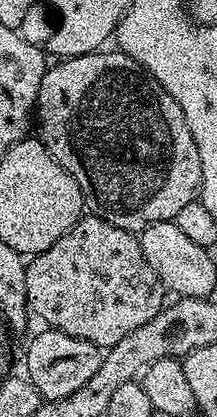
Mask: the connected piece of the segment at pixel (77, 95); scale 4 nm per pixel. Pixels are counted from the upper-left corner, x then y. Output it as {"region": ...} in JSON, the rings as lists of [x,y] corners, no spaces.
{"region":[[[120,51],[105,53],[84,53],[78,57],[67,57],[58,60],[57,65],[50,64],[45,70],[43,79],[39,83],[39,95],[35,106],[35,125],[41,128],[39,140],[51,151],[51,155],[61,164],[67,172],[79,183],[81,193],[85,196],[85,204],[96,216],[109,221],[115,227],[123,227],[130,231],[140,231],[151,223],[174,220],[187,203],[198,200],[201,191],[201,164],[199,163],[199,151],[195,147],[195,139],[191,139],[191,131],[187,127],[187,119],[183,119],[183,111],[167,91],[153,77],[142,69],[141,64],[135,59]]]}

